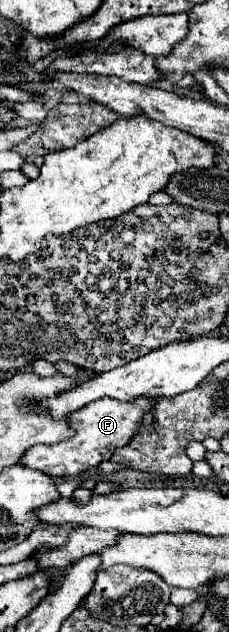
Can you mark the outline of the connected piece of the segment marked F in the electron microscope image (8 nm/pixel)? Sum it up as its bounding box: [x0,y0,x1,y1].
[20,397,154,477]

